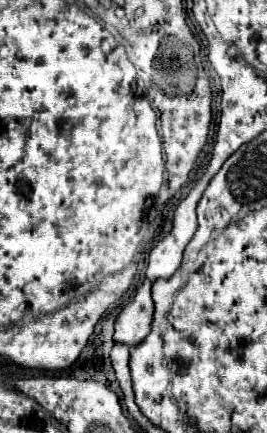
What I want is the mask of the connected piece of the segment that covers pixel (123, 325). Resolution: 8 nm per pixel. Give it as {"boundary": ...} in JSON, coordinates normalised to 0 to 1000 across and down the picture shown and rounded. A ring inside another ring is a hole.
{"boundary":[[[539,644],[539,654],[509,667],[509,681],[494,686],[494,695],[479,695],[449,714],[434,732],[427,788],[449,788],[494,801],[562,769],[562,746],[569,746],[569,723],[577,723],[562,658],[569,658],[562,644]]]}

